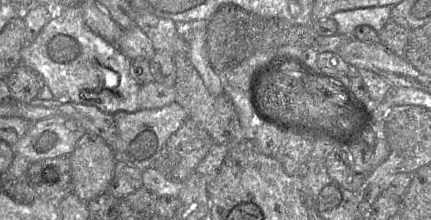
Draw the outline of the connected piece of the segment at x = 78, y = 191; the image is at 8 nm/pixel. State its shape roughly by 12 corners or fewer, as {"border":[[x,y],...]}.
{"border":[[86,132],[69,158],[73,192],[89,202],[108,192],[117,161]]}

